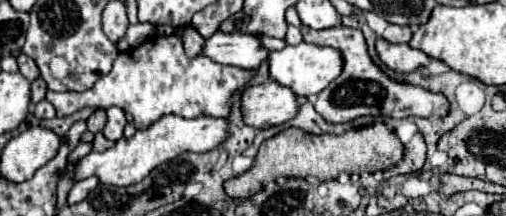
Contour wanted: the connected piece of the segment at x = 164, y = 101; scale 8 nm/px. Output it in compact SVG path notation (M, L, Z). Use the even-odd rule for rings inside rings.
M154 35L140 47L120 53L112 71L100 77L92 89L84 93L46 91L46 99L54 105L56 117L72 115L86 105L94 109L108 109L116 105L134 117L136 129L148 129L160 117L170 113L180 117L226 117L232 93L238 87L244 87L252 77L254 71L220 65L208 57L186 57L182 41L176 35Z

